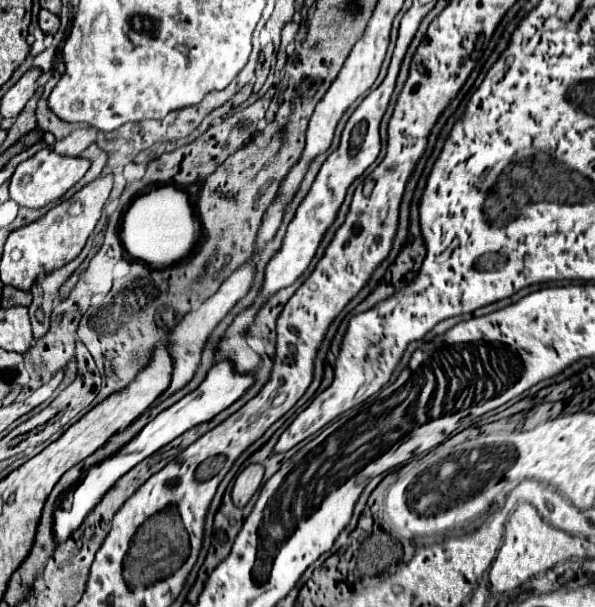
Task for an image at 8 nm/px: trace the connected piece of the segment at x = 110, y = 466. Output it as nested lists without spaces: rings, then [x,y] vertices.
[[[228,361],[216,363],[206,379],[188,395],[184,395],[178,403],[174,403],[172,407],[164,409],[162,413],[158,413],[130,443],[126,443],[124,447],[120,447],[112,457],[104,459],[98,465],[92,465],[90,469],[86,469],[82,473],[82,477],[78,479],[78,483],[74,483],[74,499],[72,499],[72,507],[68,511],[56,509],[54,511],[54,519],[52,519],[52,535],[54,535],[54,543],[60,545],[62,541],[66,541],[66,537],[70,537],[70,533],[74,533],[74,529],[78,529],[78,525],[82,525],[82,521],[88,517],[88,513],[94,509],[94,505],[98,505],[98,501],[102,501],[106,489],[112,489],[114,483],[128,473],[134,465],[138,465],[142,459],[150,457],[154,451],[158,451],[160,447],[164,447],[166,443],[174,441],[176,437],[180,437],[184,431],[192,429],[198,423],[210,421],[212,417],[216,417],[220,411],[224,411],[228,405],[232,405],[250,385],[254,383],[252,373],[240,375],[234,371],[234,367]]]

